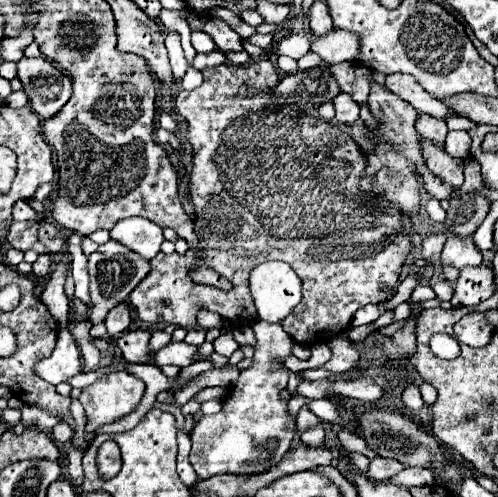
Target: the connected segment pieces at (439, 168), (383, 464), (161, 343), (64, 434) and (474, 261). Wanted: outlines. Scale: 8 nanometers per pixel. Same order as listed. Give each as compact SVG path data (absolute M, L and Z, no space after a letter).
M422 140L422 152L424 152L424 158L426 158L430 172L436 178L440 178L444 184L454 186L454 188L462 186L462 182L464 182L464 160L448 156L444 146L436 146L428 140Z
M374 458L370 462L370 470L368 470L368 478L372 480L386 480L396 476L398 472L404 470L404 464L400 464L398 460L388 460L388 458Z
M160 330L160 332L154 332L154 334L152 334L152 338L150 338L150 342L148 342L148 348L152 348L152 350L156 352L156 350L164 348L168 342L170 342L170 334L166 334L166 332Z
M56 424L56 428L52 430L52 438L54 438L54 442L58 442L58 444L66 444L66 442L70 442L72 440L72 428L68 426L68 424Z
M450 236L442 250L442 266L454 266L454 268L466 268L466 266L480 266L482 264L482 252L474 246L472 238L458 238Z

